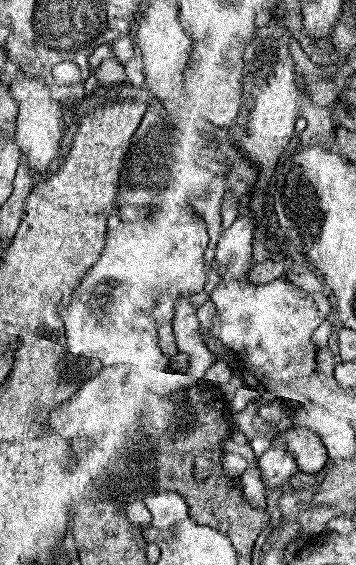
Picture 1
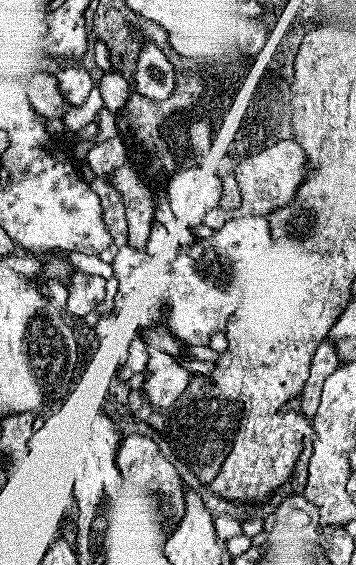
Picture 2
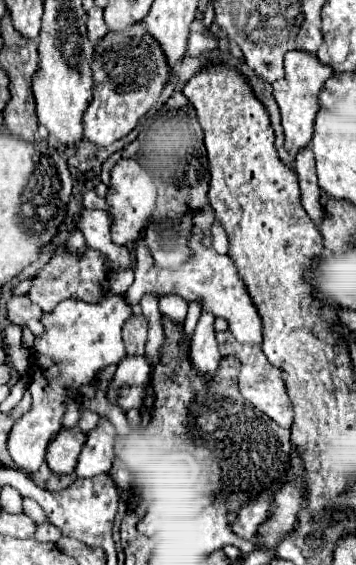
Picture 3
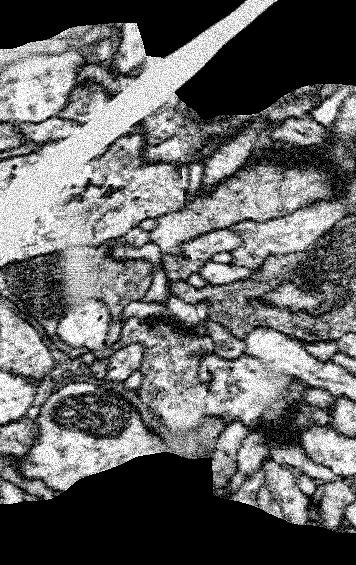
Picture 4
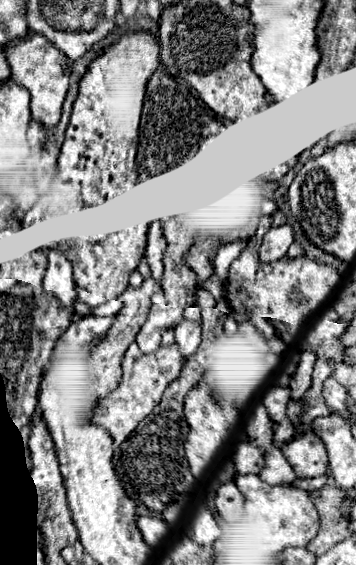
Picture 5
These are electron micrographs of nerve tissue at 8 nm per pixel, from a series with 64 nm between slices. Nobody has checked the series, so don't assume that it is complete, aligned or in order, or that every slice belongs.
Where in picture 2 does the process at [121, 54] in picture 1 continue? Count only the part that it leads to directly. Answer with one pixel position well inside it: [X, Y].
[236, 545]

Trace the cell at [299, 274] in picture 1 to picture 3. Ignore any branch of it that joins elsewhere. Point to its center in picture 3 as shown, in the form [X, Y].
[20, 312]

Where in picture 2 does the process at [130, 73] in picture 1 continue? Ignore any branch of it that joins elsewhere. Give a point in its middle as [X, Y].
[226, 527]

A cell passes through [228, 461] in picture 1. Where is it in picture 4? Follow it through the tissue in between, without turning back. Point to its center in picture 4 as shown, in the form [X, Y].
[353, 345]

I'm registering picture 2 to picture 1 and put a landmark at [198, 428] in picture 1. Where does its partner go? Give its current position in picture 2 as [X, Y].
[159, 120]

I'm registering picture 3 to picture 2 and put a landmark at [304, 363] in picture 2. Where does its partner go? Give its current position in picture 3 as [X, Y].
[302, 207]

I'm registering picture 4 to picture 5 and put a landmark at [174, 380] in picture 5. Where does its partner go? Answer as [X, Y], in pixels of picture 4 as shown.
[261, 265]

